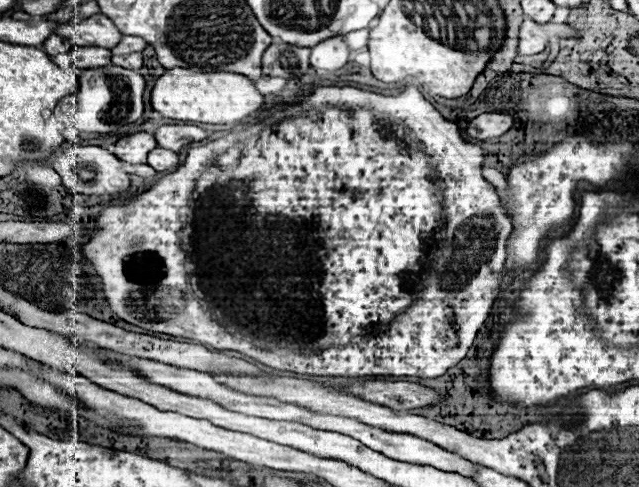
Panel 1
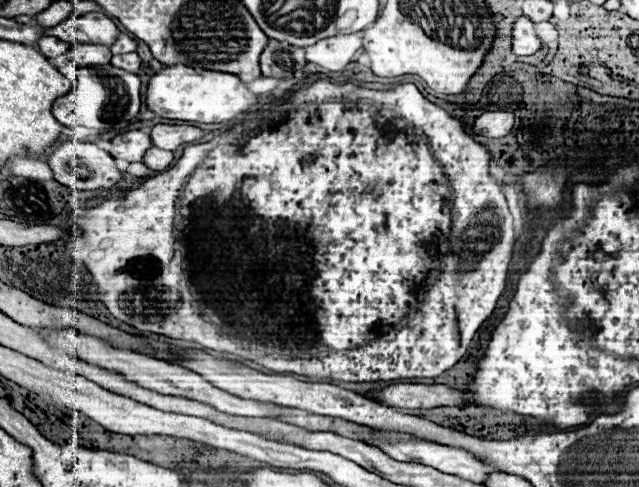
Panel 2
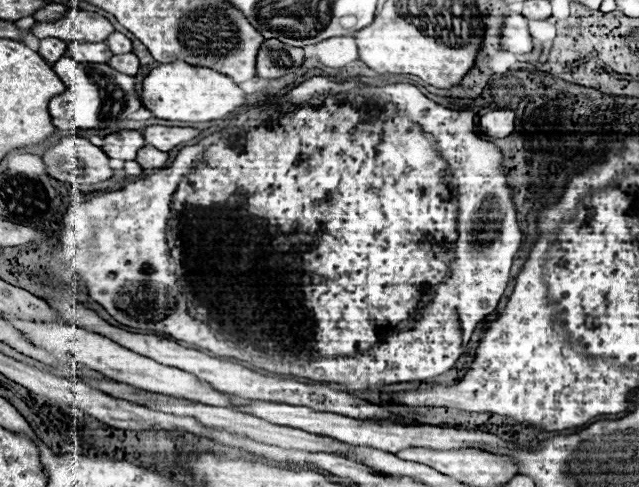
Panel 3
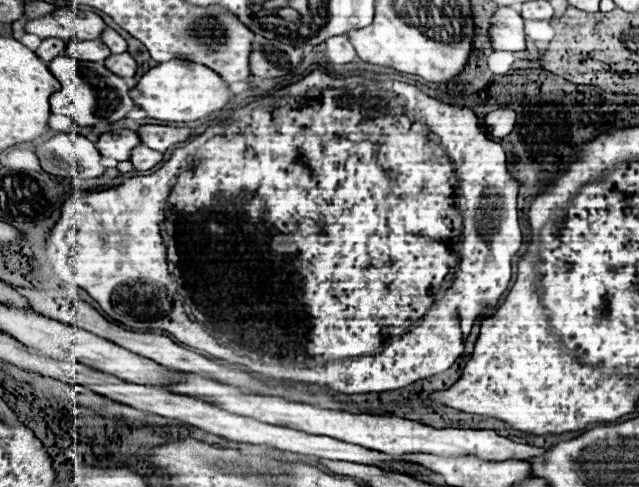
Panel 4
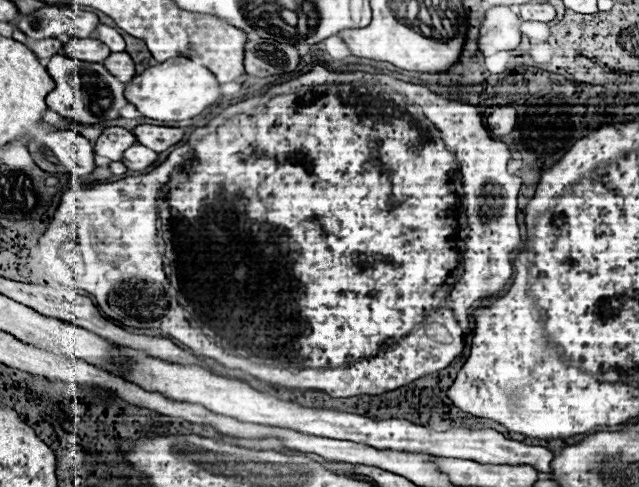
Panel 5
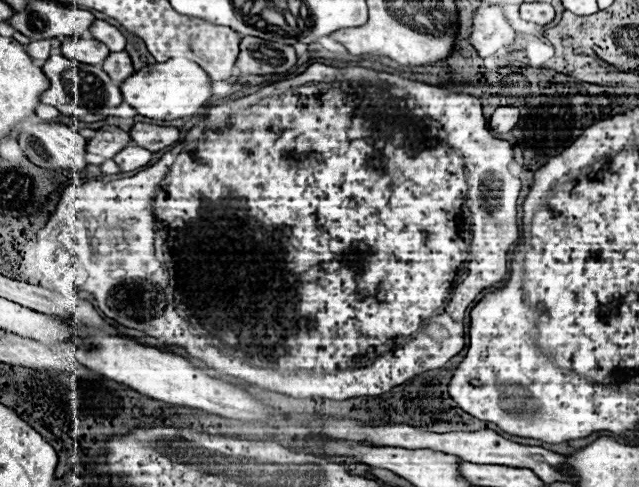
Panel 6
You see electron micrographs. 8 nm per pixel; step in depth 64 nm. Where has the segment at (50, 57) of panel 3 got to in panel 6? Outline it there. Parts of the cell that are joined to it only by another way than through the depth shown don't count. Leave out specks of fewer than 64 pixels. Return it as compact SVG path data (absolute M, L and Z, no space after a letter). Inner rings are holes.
M48 38L44 40L33 41L26 46L28 54L34 58L34 60L48 60L48 56L60 48L60 40L56 38Z

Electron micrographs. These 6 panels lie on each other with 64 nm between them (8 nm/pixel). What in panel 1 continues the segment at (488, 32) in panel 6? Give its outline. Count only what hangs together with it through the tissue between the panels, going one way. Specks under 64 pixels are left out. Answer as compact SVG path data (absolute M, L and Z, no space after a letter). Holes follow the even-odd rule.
M526 18L524 24L520 26L518 52L520 54L540 54L548 46L550 36L556 36L556 38L578 38L578 32L574 30L574 26L568 26L568 24L552 24L552 22L538 24L538 22Z

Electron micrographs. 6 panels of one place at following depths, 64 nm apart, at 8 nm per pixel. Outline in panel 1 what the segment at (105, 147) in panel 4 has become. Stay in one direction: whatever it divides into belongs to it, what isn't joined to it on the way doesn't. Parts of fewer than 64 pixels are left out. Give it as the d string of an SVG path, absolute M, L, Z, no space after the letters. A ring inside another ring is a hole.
M138 132L138 134L130 134L130 136L120 138L114 144L114 154L120 160L130 162L130 164L146 164L148 152L154 150L156 146L158 144L156 144L156 138L152 134Z

